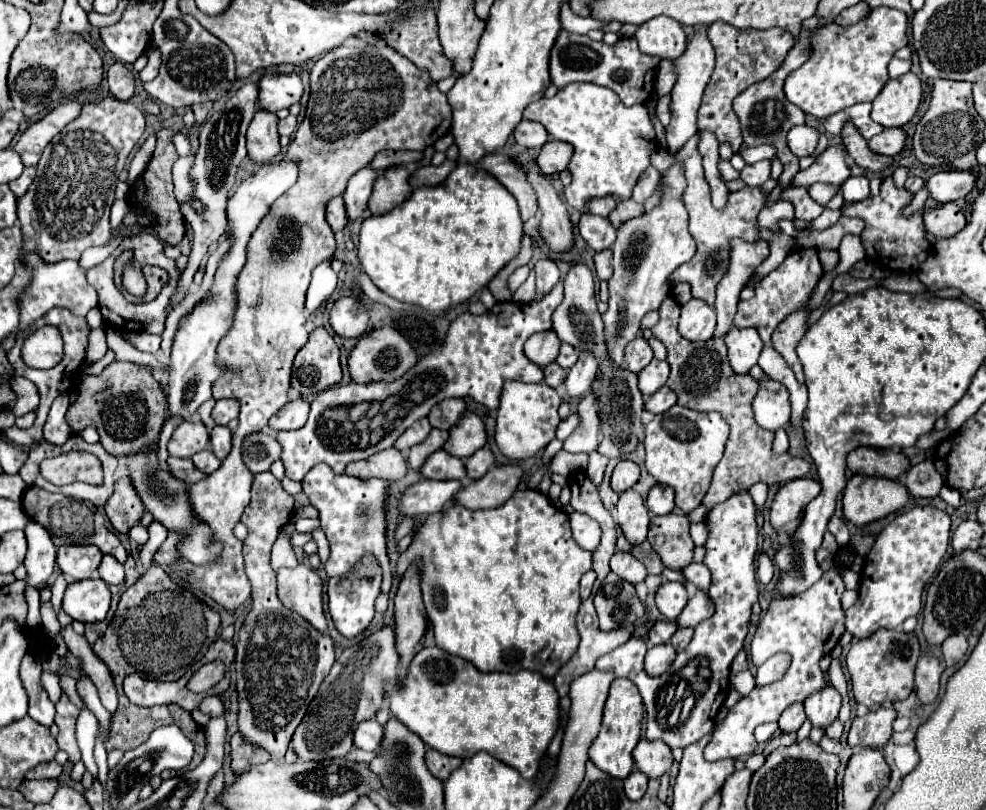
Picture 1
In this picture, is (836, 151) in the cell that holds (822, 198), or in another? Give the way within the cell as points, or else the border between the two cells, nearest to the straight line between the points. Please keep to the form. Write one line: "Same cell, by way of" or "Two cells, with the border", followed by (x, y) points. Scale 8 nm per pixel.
Two cells, with the border (808, 189), (811, 186), (814, 186), (818, 183), (825, 183), (828, 185), (832, 184), (840, 187)

